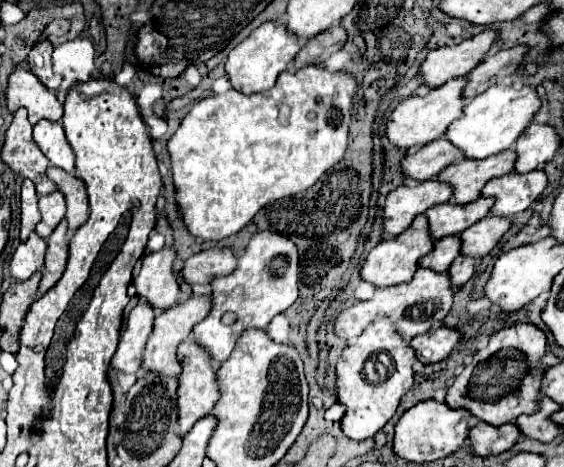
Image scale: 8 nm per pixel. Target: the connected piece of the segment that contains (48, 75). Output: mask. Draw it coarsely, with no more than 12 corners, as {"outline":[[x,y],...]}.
{"outline":[[38,42],[28,64],[34,76],[56,90],[62,76],[52,70],[52,44]]}

